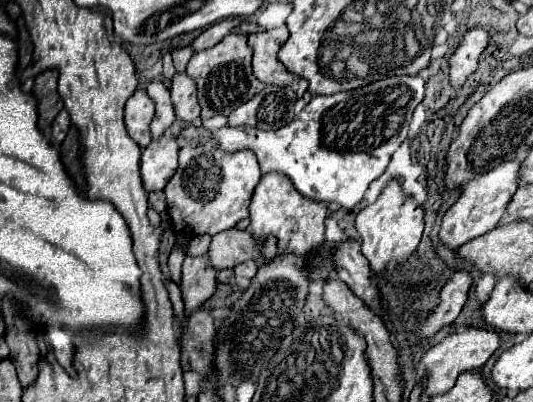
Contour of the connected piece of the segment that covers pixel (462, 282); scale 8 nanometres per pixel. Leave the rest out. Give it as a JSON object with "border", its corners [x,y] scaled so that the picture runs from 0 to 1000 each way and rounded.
{"border":[[[856,674],[852,679],[844,704],[837,704],[829,729],[826,729],[829,749],[818,764],[818,774],[807,789],[792,794],[792,803],[784,808],[788,838],[811,838],[826,813],[852,803],[867,759],[878,744],[882,709],[886,709],[886,689],[882,689],[878,674]]]}

